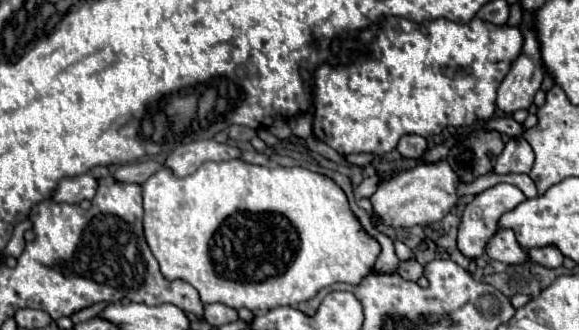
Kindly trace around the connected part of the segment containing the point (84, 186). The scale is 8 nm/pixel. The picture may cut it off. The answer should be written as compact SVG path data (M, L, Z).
M89 173L73 177L73 179L63 179L53 193L53 201L57 203L81 203L83 199L93 199L97 191L97 179Z

